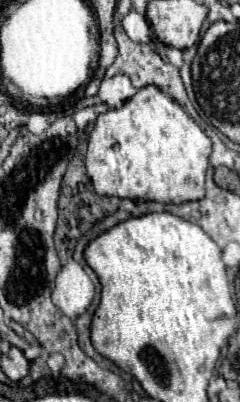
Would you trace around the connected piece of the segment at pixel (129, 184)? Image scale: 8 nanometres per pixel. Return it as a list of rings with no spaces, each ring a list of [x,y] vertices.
[[[156,86],[140,88],[122,108],[96,118],[88,140],[86,174],[100,196],[182,204],[204,198],[210,138],[186,110]]]

